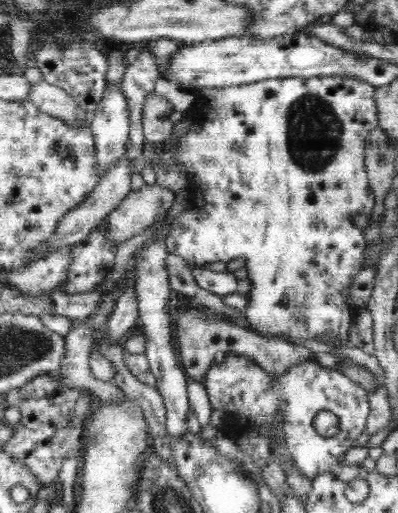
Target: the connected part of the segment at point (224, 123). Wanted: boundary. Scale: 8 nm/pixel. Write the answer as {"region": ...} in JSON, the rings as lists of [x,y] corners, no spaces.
{"region":[[[321,76],[321,77],[285,77],[266,79],[263,82],[246,85],[235,85],[221,88],[197,88],[198,95],[195,106],[187,114],[195,117],[195,123],[190,130],[183,133],[178,140],[165,140],[162,150],[157,157],[163,167],[173,171],[187,172],[190,181],[197,181],[197,191],[193,195],[190,205],[175,215],[169,225],[168,236],[165,239],[166,248],[183,258],[188,264],[204,266],[215,261],[228,262],[237,257],[245,259],[245,269],[251,281],[245,319],[249,324],[248,330],[258,334],[283,340],[286,342],[299,341],[300,339],[319,341],[322,338],[335,338],[342,345],[348,344],[352,322],[357,315],[358,308],[349,305],[349,289],[353,279],[363,270],[365,251],[367,245],[363,230],[356,227],[353,217],[357,213],[369,214],[375,205],[375,196],[369,185],[369,177],[364,164],[367,134],[379,126],[377,119],[377,102],[375,102],[376,88],[359,79],[347,76]]]}

